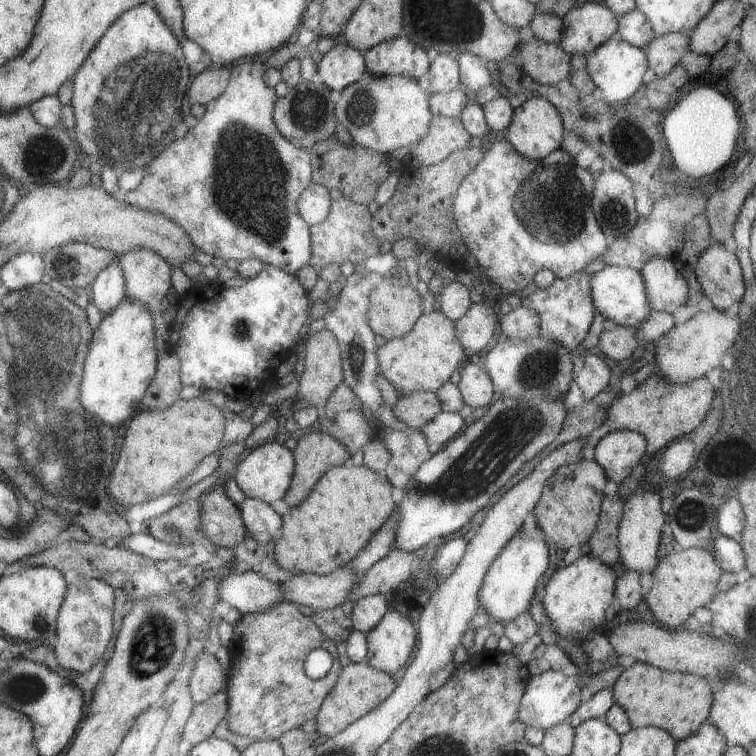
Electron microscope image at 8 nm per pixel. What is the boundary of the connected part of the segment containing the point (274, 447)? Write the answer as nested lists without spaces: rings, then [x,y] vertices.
[[[271,439],[263,445],[250,447],[248,455],[238,463],[236,474],[232,474],[232,480],[238,483],[239,489],[247,497],[264,501],[270,505],[275,500],[284,498],[289,491],[294,469],[293,449],[289,449],[286,445]]]

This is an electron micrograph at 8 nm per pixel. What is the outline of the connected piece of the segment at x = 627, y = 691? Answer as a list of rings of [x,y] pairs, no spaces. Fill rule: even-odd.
[[[636,661],[618,676],[614,687],[614,700],[629,716],[632,727],[656,727],[669,732],[674,740],[694,734],[708,718],[715,693],[706,677],[682,671],[668,672]]]

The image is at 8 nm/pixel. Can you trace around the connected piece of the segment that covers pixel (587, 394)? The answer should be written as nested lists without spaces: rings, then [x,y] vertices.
[[[584,353],[584,368],[575,381],[582,390],[583,400],[587,401],[597,397],[610,384],[612,370],[600,356]]]

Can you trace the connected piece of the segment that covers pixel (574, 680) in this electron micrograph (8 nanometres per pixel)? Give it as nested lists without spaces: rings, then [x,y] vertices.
[[[552,669],[532,675],[519,704],[518,718],[528,727],[544,730],[566,721],[583,702],[579,680],[577,675],[566,676]]]

